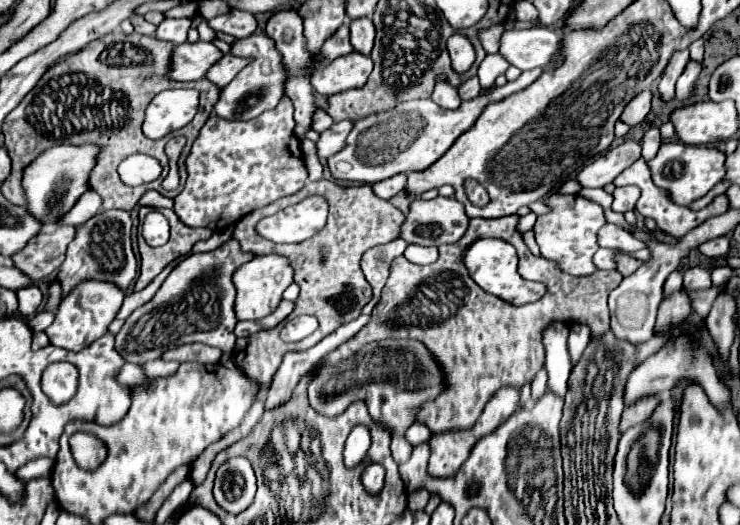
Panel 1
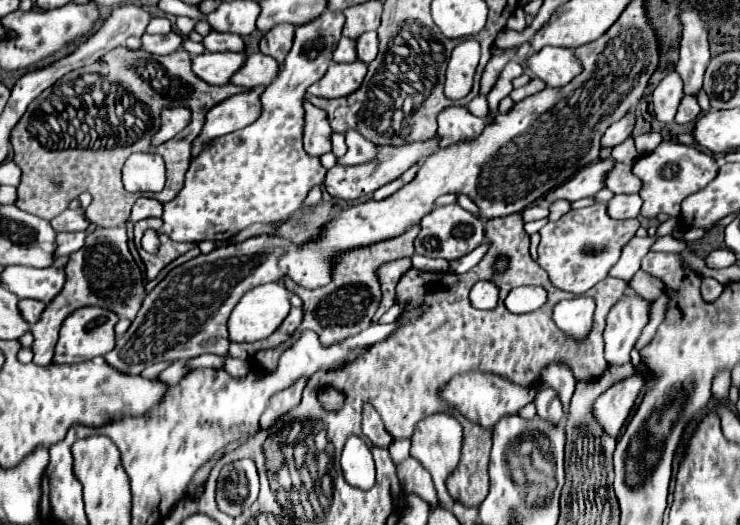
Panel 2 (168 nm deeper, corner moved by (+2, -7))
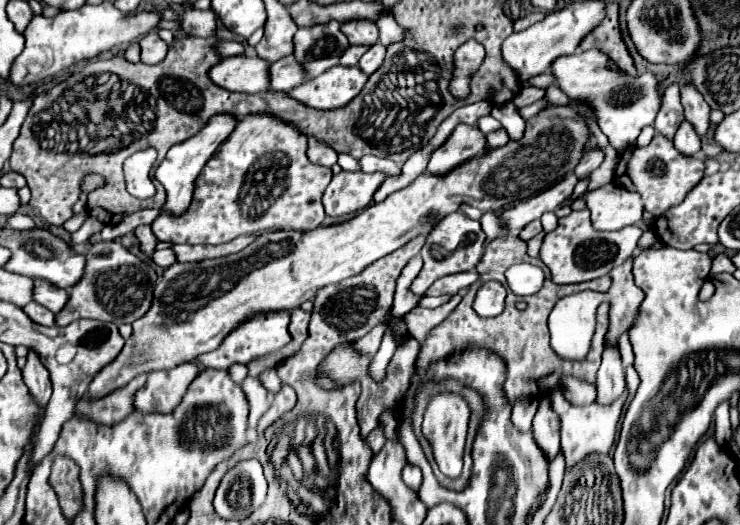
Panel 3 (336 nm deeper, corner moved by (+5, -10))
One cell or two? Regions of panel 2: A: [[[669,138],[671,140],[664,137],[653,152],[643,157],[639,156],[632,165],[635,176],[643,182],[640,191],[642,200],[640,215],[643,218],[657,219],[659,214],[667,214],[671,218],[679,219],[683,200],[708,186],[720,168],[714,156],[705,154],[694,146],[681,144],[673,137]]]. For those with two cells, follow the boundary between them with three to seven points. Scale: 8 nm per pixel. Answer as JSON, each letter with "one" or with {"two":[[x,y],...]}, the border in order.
{"A":"one"}

